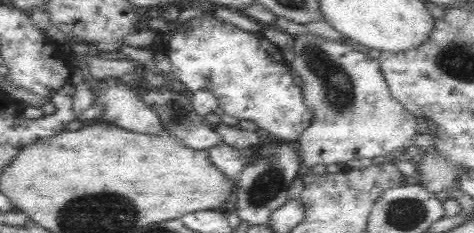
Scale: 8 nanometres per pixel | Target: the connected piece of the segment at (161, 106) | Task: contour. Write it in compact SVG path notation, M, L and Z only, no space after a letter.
M150 88L142 92L142 98L158 114L163 133L177 137L190 149L208 151L221 143L214 128L196 113L188 93Z

